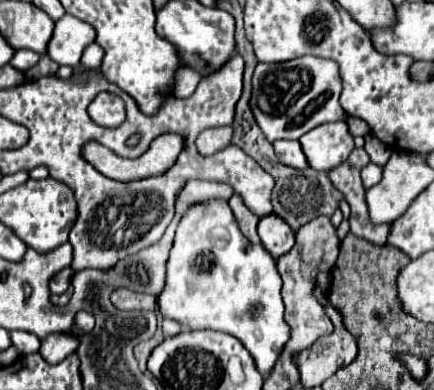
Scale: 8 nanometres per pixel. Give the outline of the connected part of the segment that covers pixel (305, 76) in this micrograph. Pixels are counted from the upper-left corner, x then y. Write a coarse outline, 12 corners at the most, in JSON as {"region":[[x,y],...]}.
{"region":[[307,55],[259,63],[251,109],[267,141],[347,119],[341,77]]}

